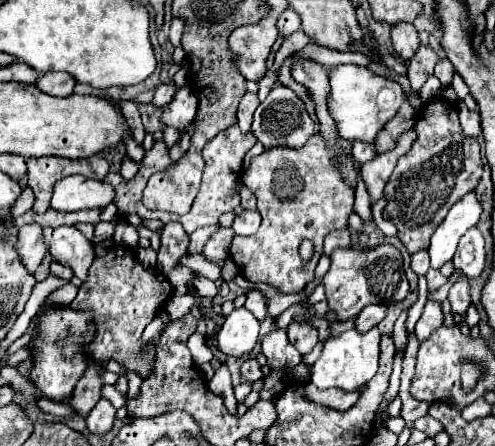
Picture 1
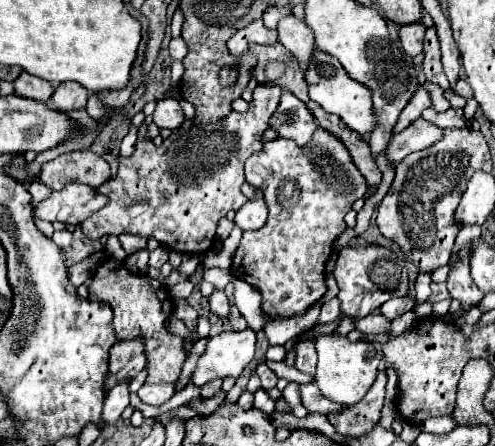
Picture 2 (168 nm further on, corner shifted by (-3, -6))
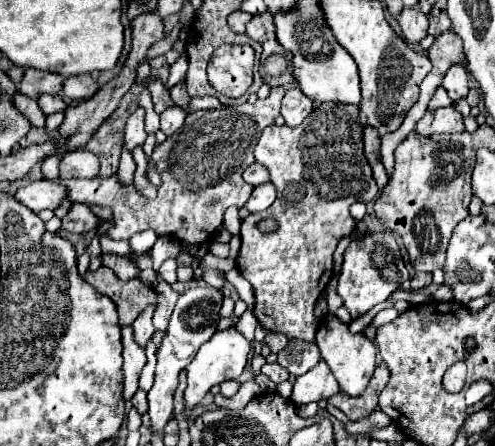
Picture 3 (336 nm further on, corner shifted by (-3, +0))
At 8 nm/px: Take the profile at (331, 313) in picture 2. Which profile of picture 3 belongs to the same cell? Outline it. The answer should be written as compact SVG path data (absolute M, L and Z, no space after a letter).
M269 332L265 336L265 344L271 348L271 352L277 354L279 350L283 350L287 346L287 338L285 338L285 334L273 334L273 332Z

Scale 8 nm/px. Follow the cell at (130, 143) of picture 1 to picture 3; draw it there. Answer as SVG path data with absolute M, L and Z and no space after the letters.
M43 94L37 102L39 102L39 108L43 110L43 114L63 112L67 108L67 104L63 102L63 98L61 96L55 96L55 94Z

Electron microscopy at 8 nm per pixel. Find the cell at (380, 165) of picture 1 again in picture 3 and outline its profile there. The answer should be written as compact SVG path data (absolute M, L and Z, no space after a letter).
M437 108L435 112L427 112L415 126L415 132L421 136L433 136L433 134L447 134L447 132L463 132L463 116L453 108Z

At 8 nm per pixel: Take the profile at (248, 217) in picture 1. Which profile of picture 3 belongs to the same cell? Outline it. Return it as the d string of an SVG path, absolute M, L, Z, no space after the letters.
M267 182L267 184L261 184L253 190L245 208L251 214L255 214L255 212L261 212L261 210L267 210L273 204L273 200L275 200L275 186L271 182Z

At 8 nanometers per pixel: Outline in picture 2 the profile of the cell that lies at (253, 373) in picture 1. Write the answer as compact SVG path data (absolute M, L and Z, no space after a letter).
M259 364L257 366L257 372L259 372L259 378L261 378L261 386L265 388L265 390L269 390L269 388L275 388L275 384L277 384L277 374L267 366L267 364Z

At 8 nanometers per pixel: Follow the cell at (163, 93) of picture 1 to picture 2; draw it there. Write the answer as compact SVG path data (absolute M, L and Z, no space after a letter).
M165 98L157 104L155 112L153 112L153 122L159 128L167 128L167 130L177 130L185 120L185 114L179 106L179 100L175 98Z

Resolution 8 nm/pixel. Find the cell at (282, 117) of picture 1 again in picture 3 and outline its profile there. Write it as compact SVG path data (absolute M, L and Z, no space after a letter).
M291 88L285 92L285 98L281 102L281 116L285 118L285 124L299 126L313 110L313 102L299 90Z

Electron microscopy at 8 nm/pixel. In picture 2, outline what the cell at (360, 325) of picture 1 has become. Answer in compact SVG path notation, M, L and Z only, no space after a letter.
M401 296L401 298L391 298L383 308L381 308L381 312L383 312L383 316L385 318L389 318L389 320L395 320L397 316L401 316L401 314L405 314L405 312L409 312L409 310L413 310L413 306L415 306L415 298L411 298L411 296Z

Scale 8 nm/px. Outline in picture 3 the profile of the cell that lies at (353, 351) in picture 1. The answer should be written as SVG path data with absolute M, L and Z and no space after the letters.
M327 314L321 320L319 330L317 330L317 346L321 350L321 358L329 364L333 376L337 378L341 392L345 392L349 396L363 394L373 376L373 370L375 370L375 354L377 354L375 344L365 334L351 334L347 324L343 324L335 316Z

